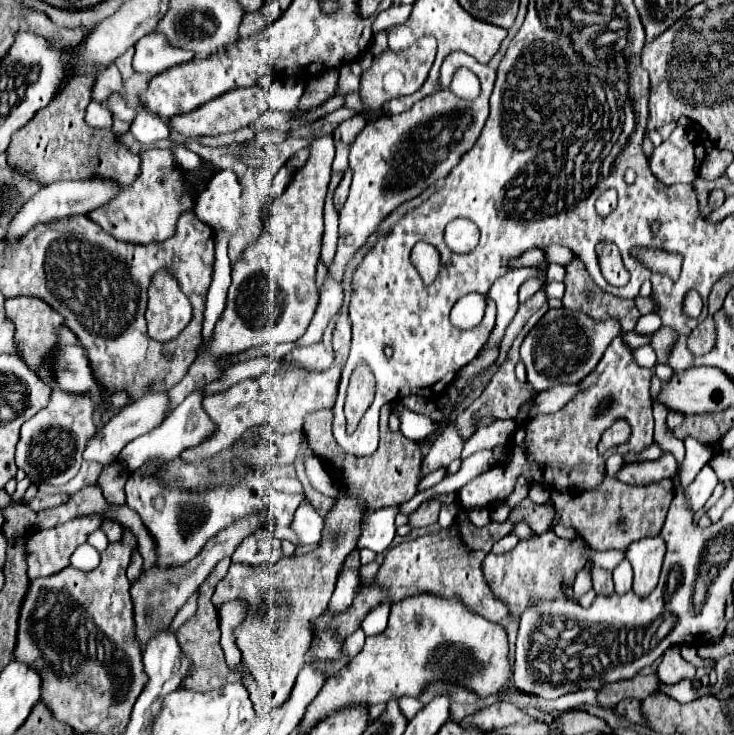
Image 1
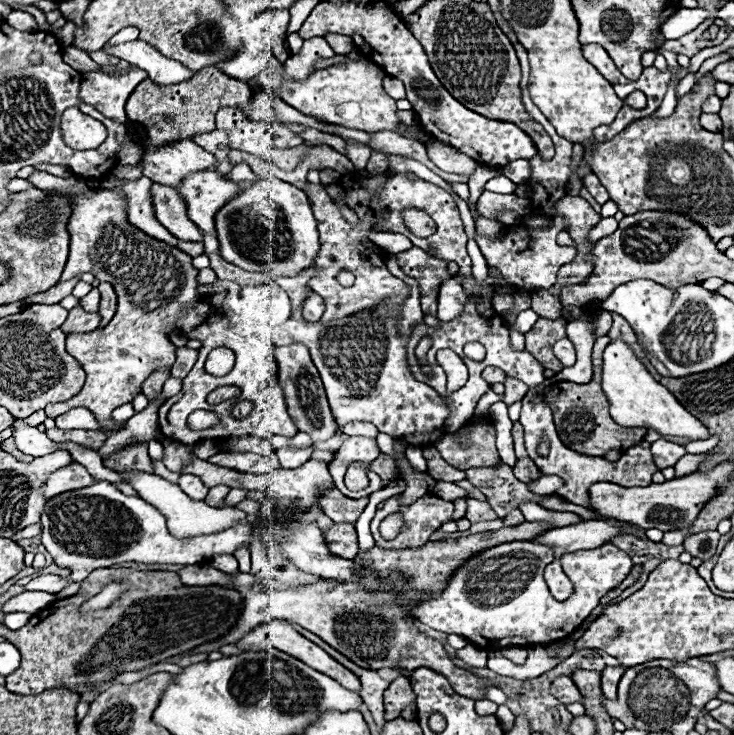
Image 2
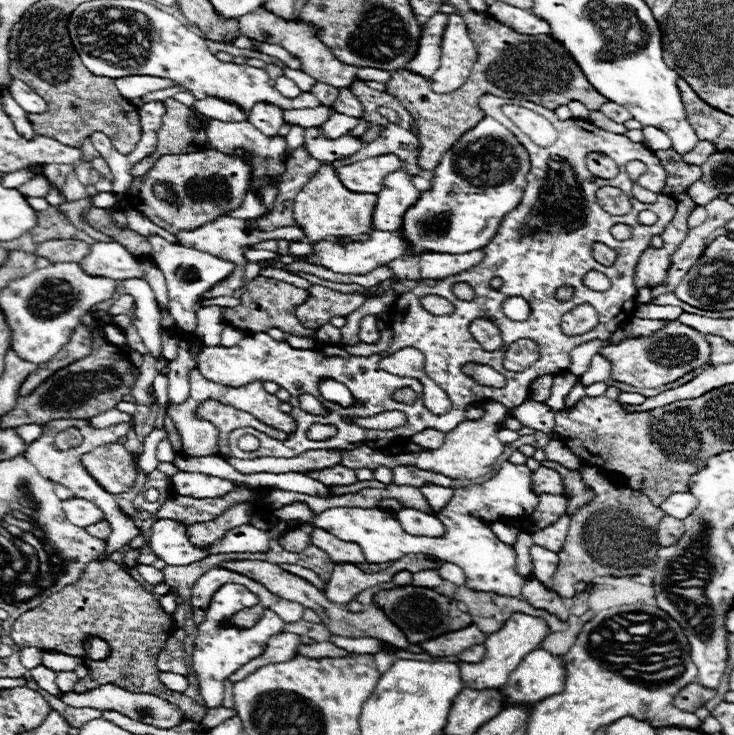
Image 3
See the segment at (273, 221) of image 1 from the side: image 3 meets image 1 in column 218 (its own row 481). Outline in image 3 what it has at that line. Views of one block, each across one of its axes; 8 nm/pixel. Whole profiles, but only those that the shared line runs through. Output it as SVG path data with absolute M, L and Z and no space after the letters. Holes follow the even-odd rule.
M332 466L332 468L324 468L324 470L314 470L308 472L308 476L314 476L316 480L322 480L322 484L326 486L348 486L356 482L356 472L346 468L346 466Z

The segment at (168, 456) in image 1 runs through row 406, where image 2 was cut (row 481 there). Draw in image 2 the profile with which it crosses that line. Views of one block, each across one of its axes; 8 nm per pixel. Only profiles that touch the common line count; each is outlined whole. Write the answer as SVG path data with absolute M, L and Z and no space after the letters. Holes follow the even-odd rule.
M182 474L178 478L178 486L182 488L182 492L192 496L194 500L204 500L208 494L208 486L204 486L204 482L198 476L192 478L192 474Z

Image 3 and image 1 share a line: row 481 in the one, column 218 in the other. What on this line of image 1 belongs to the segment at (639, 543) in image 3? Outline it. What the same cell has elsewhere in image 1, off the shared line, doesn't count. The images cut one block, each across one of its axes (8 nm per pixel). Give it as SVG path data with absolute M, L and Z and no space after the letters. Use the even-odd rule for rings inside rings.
M340 496L324 518L322 540L316 550L300 556L296 554L286 556L282 558L282 564L278 560L276 564L266 568L252 568L252 572L250 566L232 562L228 574L216 586L216 592L212 596L216 608L220 608L224 602L234 598L242 598L250 604L246 622L236 630L236 642L238 648L242 650L242 660L248 664L254 680L258 682L258 688L268 692L272 708L282 706L288 700L288 694L292 694L292 686L296 684L296 674L300 674L300 666L304 666L304 654L308 652L308 642L312 642L310 622L326 610L328 598L332 598L332 590L336 586L336 574L342 568L344 558L356 548L356 534L360 534L360 508L356 506L356 498Z

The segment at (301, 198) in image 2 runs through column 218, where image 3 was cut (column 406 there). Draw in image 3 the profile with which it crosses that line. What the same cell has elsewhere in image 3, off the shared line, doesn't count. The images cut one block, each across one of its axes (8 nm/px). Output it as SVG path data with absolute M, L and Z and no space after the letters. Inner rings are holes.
M484 116L482 122L478 122L470 132L460 136L460 140L454 144L454 148L446 150L440 164L434 170L432 188L422 192L418 202L406 212L402 218L402 236L410 244L412 254L424 254L424 252L472 252L482 250L494 234L498 232L500 220L518 206L522 200L526 174L530 170L528 152L524 146L516 140L516 136L504 128L498 120Z

